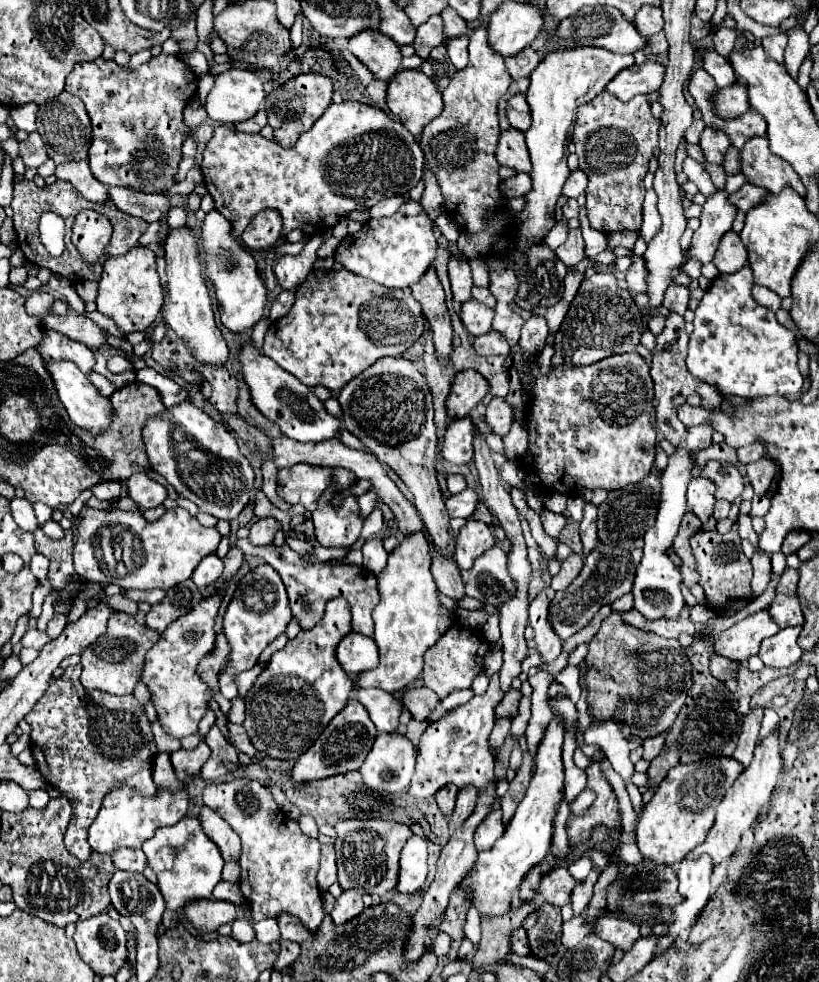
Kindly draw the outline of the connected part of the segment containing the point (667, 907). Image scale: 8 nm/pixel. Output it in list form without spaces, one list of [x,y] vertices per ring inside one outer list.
[[[639,862],[635,866],[623,866],[617,878],[607,886],[605,912],[631,920],[639,926],[655,926],[671,916],[671,908],[683,898],[677,892],[677,874],[671,866],[659,866],[653,862]]]

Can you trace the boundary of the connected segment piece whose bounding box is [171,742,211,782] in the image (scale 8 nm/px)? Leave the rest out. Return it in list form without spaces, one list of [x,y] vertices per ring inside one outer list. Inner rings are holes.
[[[201,742],[191,752],[185,752],[185,750],[173,752],[171,754],[171,764],[173,764],[173,770],[175,770],[177,778],[183,782],[183,780],[199,776],[199,770],[207,762],[209,756],[211,756],[211,748],[205,742]]]

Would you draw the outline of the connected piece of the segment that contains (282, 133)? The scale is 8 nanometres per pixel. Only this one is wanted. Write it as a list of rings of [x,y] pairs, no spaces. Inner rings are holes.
[[[307,72],[307,74],[297,74],[295,78],[289,78],[283,86],[279,86],[277,90],[273,90],[267,98],[265,98],[265,110],[267,110],[267,118],[269,118],[269,126],[275,130],[275,142],[281,144],[283,148],[289,148],[297,142],[297,138],[307,132],[315,120],[327,110],[327,106],[331,104],[331,78],[323,76],[323,74],[315,74],[315,72]]]

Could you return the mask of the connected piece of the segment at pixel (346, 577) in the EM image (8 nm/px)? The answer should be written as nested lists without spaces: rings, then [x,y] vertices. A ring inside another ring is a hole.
[[[237,538],[235,548],[239,548],[245,556],[251,554],[251,556],[263,558],[269,566],[273,566],[279,572],[279,576],[285,584],[287,596],[289,596],[291,612],[297,618],[301,630],[311,630],[323,618],[325,604],[331,598],[345,598],[349,602],[349,608],[351,608],[351,618],[353,618],[351,628],[355,632],[361,632],[363,636],[373,634],[371,612],[379,604],[379,590],[377,590],[375,574],[371,574],[367,568],[351,566],[351,564],[335,564],[335,566],[331,566],[331,564],[305,564],[303,558],[297,552],[293,552],[287,544],[283,544],[279,548],[273,544],[253,546],[245,538]]]

